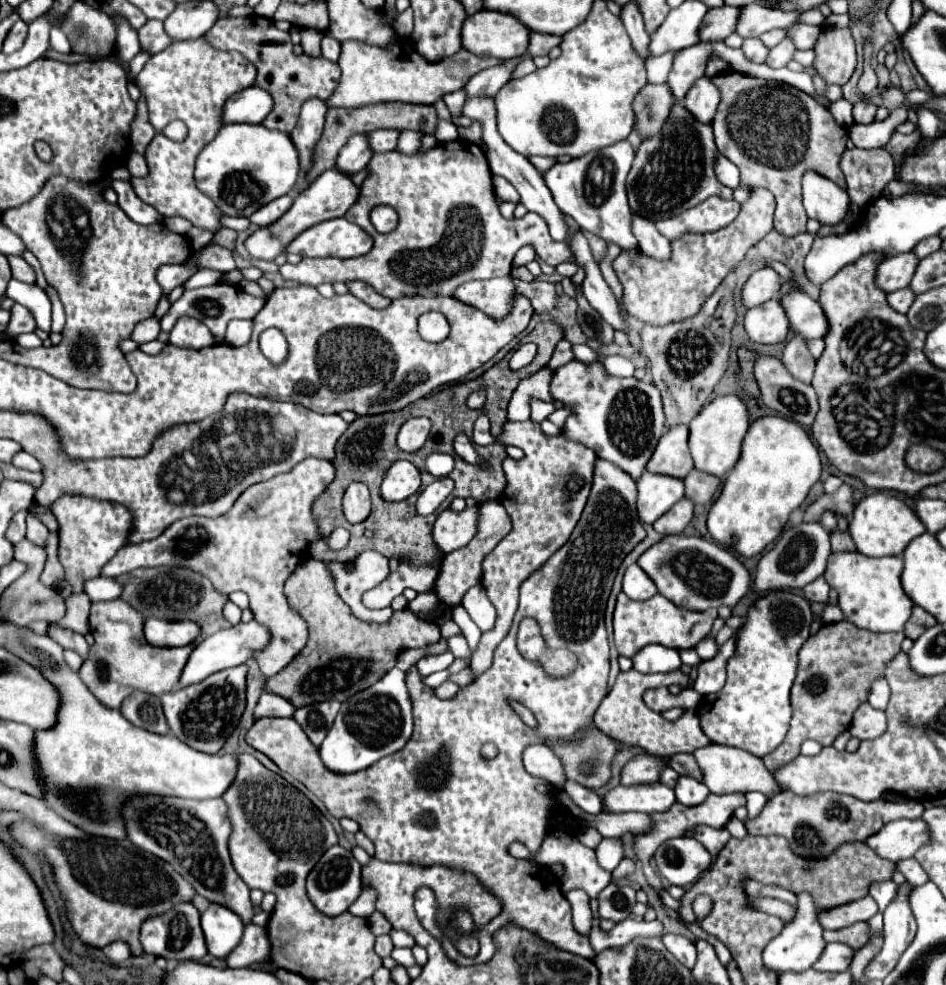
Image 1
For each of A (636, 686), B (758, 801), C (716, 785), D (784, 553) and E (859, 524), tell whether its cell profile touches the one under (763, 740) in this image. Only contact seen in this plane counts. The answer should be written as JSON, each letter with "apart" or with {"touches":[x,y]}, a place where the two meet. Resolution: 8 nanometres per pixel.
{"A":{"touches":[702,727]},"B":"apart","C":{"touches":[738,748]},"D":{"touches":[774,590]},"E":"apart"}

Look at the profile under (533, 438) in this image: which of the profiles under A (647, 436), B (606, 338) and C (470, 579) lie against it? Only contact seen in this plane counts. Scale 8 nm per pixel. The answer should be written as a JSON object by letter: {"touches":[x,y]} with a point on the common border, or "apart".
{"A":{"touches":[581,443]},"B":"apart","C":{"touches":[500,541]}}

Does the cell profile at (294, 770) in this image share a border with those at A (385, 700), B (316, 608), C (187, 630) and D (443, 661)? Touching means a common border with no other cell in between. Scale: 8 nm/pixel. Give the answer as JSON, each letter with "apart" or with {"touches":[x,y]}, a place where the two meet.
{"A":{"touches":[379,758]},"B":{"touches":[318,702]},"C":"apart","D":{"touches":[418,671]}}

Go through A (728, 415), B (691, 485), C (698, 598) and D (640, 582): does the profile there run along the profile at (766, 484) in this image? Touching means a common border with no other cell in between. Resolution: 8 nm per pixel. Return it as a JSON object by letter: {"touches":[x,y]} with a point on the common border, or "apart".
{"A":{"touches":[740,451]},"B":{"touches":[714,497]},"C":{"touches":[725,547]},"D":"apart"}

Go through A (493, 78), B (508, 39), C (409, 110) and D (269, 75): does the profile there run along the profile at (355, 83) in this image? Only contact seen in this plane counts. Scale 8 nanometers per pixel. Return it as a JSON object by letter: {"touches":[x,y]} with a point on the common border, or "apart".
{"A":{"touches":[482,70]},"B":{"touches":[480,56]},"C":{"touches":[380,102]},"D":{"touches":[338,81]}}

